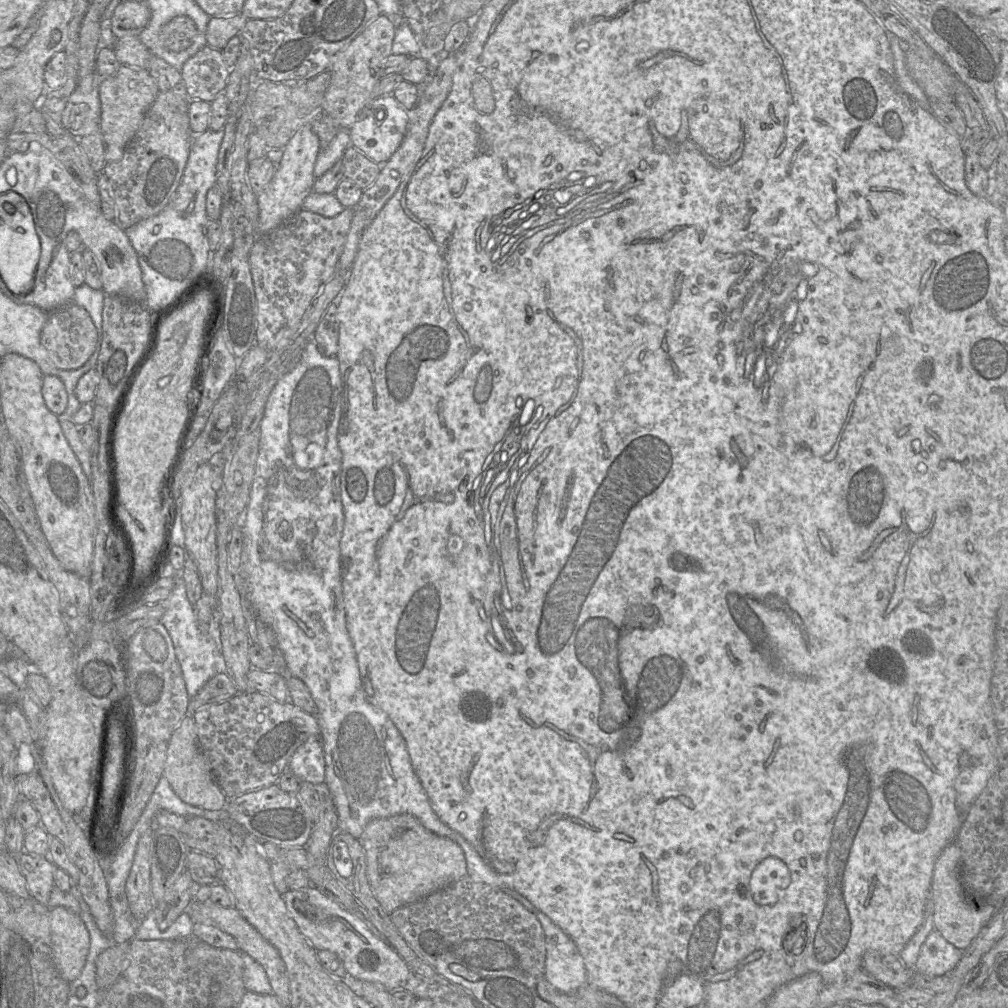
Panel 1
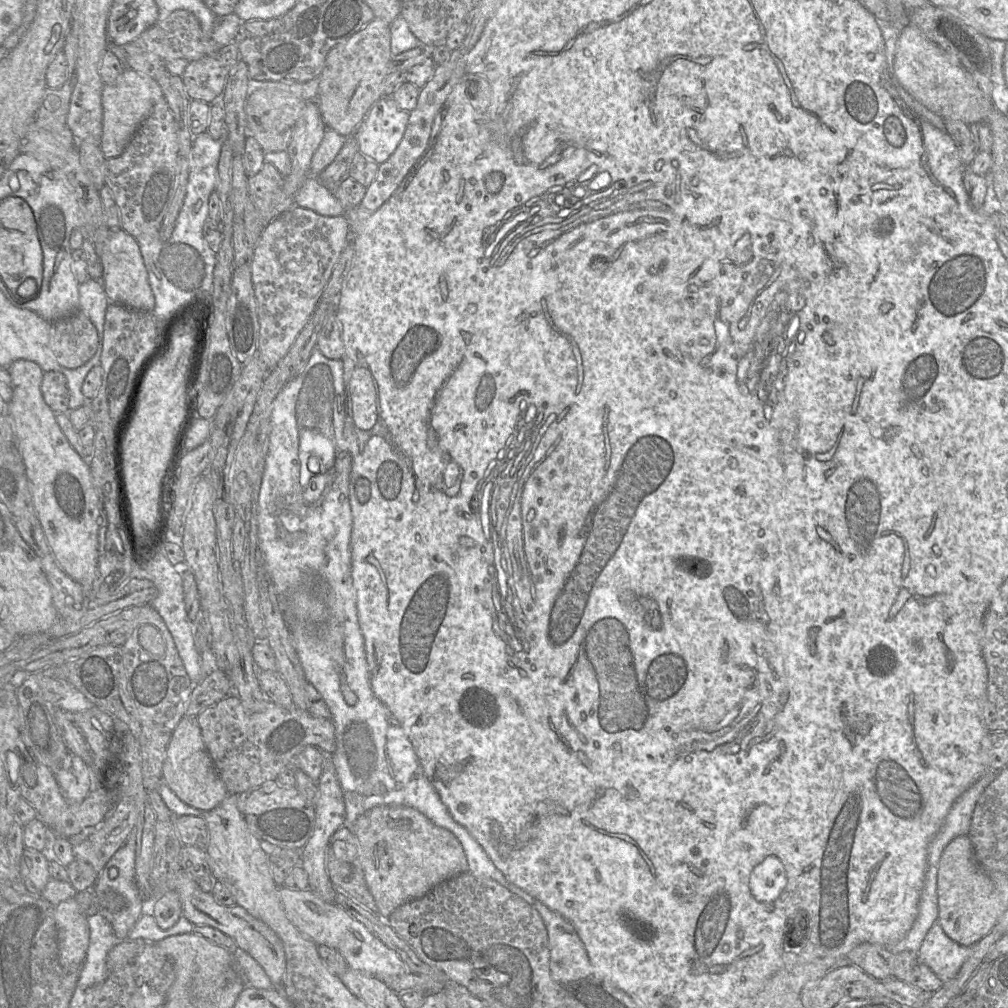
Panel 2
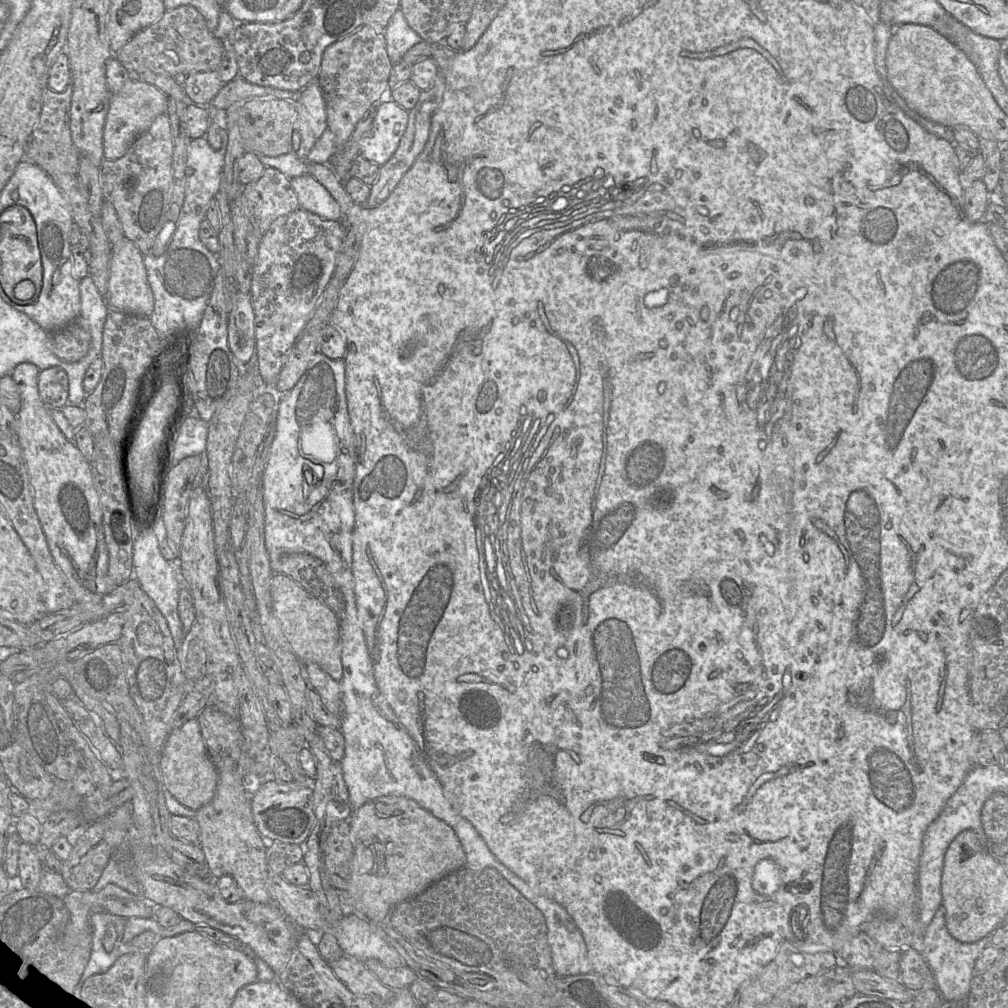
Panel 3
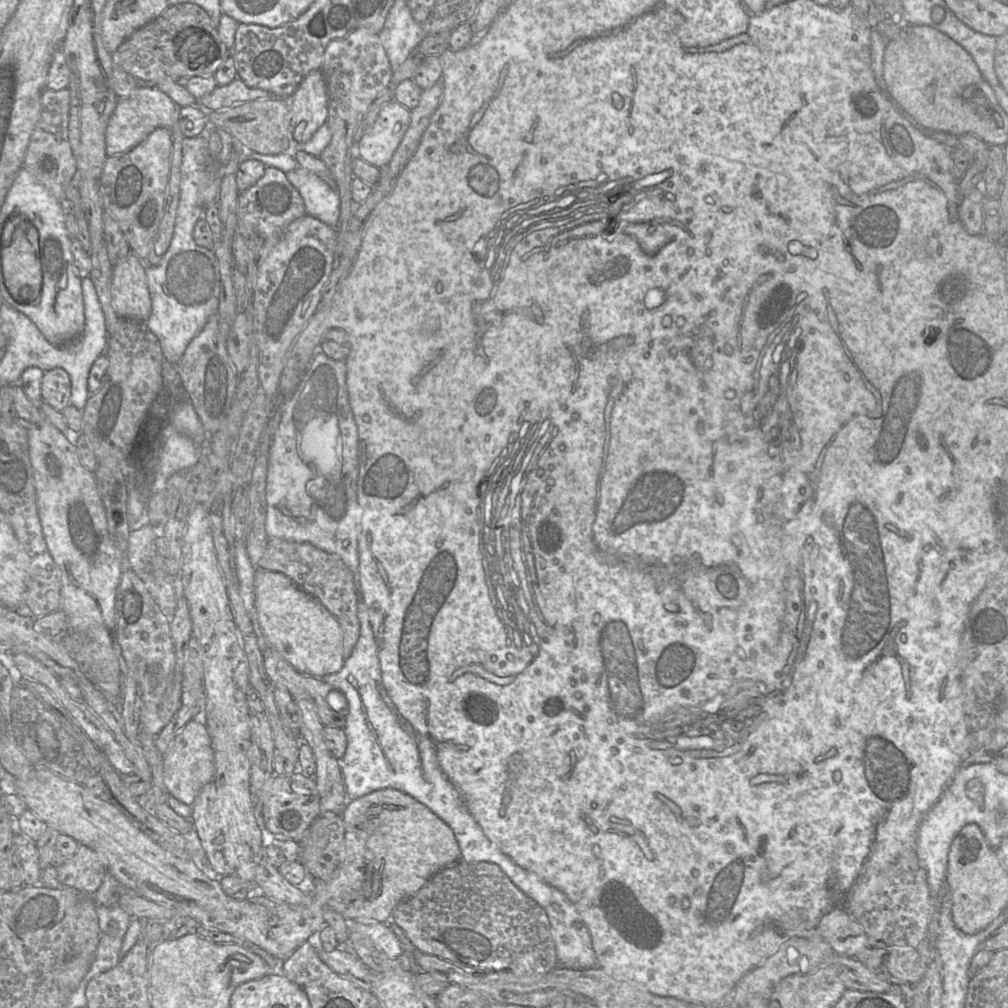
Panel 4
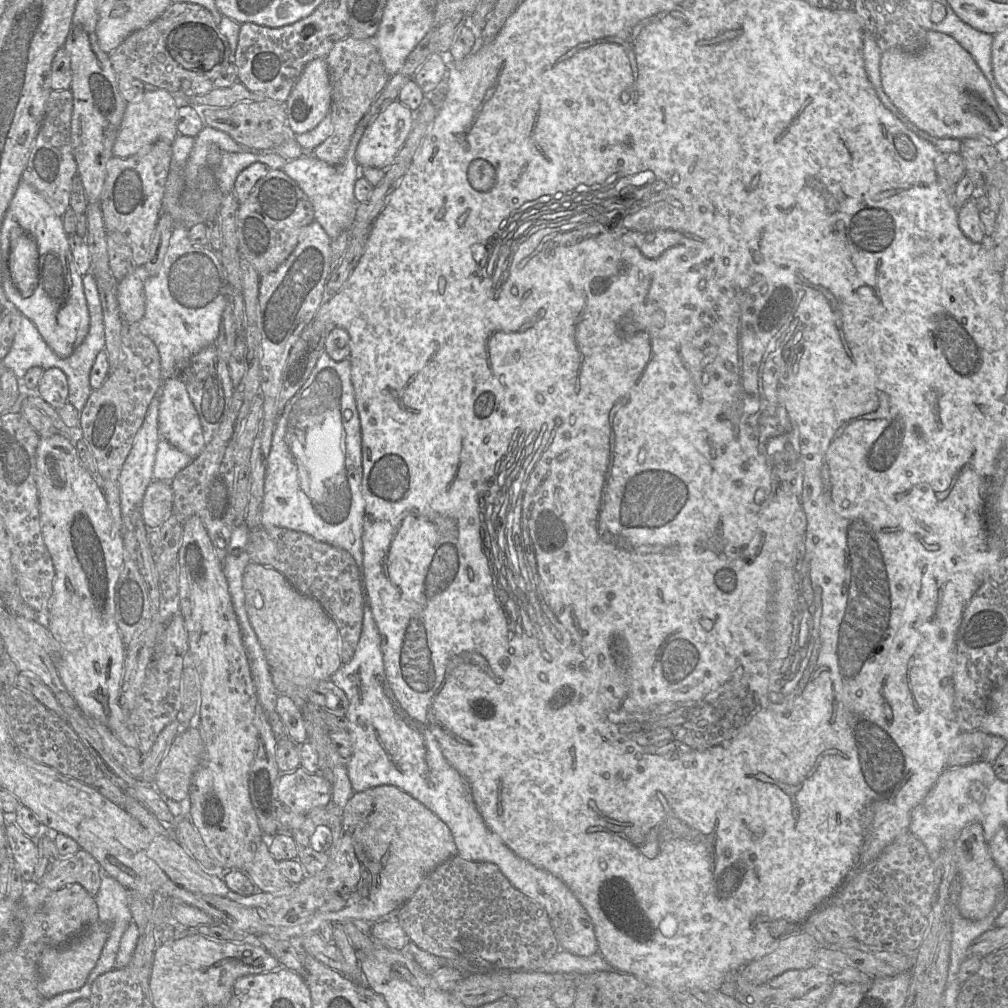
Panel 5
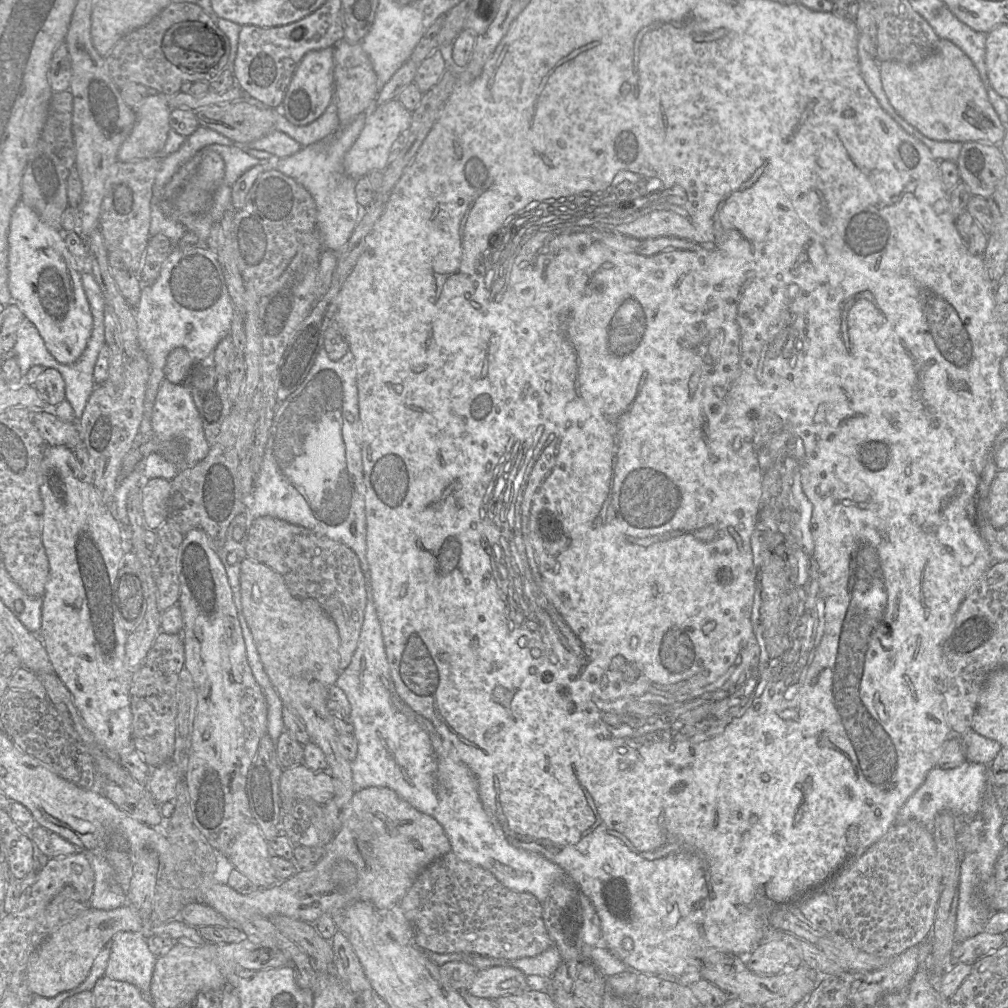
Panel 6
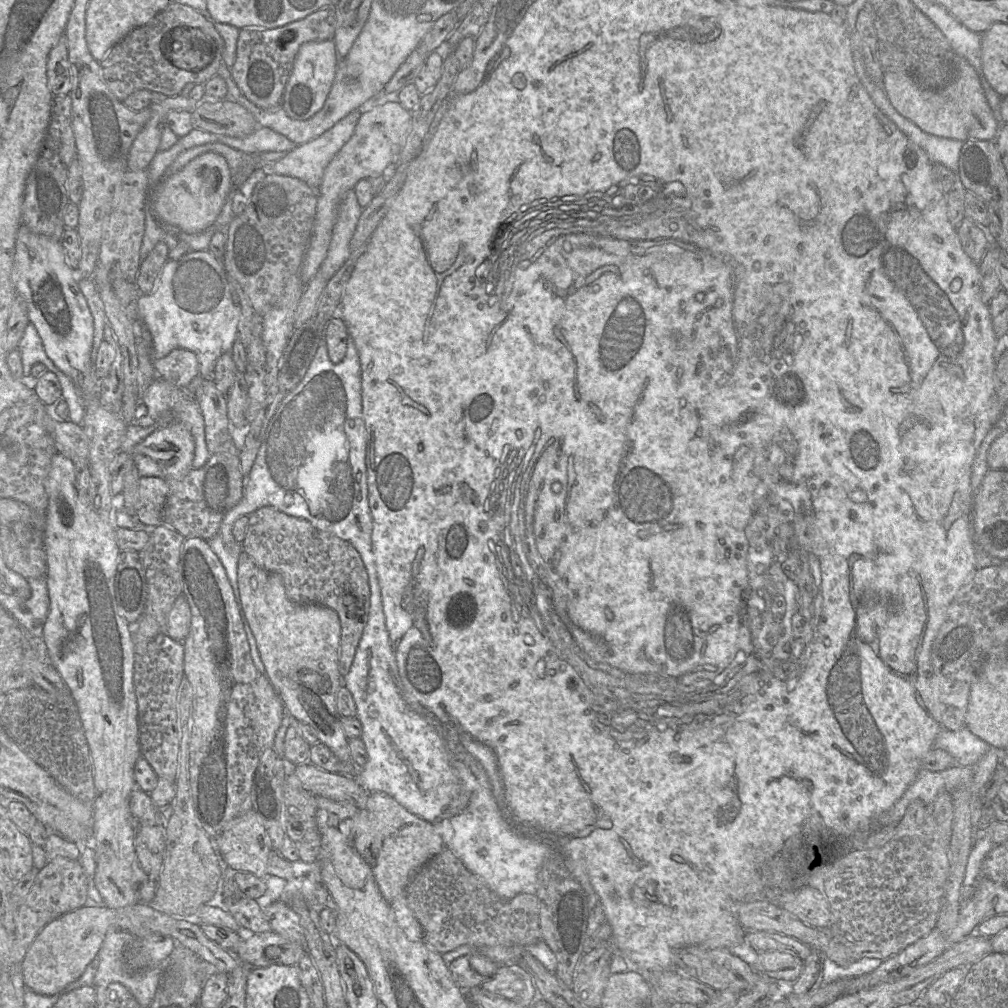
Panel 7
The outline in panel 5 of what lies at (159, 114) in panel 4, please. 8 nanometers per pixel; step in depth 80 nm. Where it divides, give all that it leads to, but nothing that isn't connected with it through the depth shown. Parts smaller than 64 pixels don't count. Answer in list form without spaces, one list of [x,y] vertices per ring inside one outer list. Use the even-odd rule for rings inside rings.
[[[164,89],[145,91],[140,98],[127,104],[112,149],[114,157],[127,158],[146,152],[157,141],[173,144],[178,135],[177,111],[181,106],[177,98]]]

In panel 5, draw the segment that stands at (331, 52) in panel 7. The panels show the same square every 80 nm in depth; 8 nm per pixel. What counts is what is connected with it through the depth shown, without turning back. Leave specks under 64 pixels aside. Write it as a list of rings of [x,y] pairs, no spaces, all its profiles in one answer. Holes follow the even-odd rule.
[[[325,58],[310,61],[285,102],[288,125],[295,134],[313,130],[329,113],[332,90]]]

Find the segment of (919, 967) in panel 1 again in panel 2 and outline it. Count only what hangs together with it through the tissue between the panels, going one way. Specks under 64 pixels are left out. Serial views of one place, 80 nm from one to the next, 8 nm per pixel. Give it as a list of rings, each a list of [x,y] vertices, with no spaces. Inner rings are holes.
[[[937,920],[920,946],[918,959],[945,983],[958,973],[971,949],[949,938]]]

